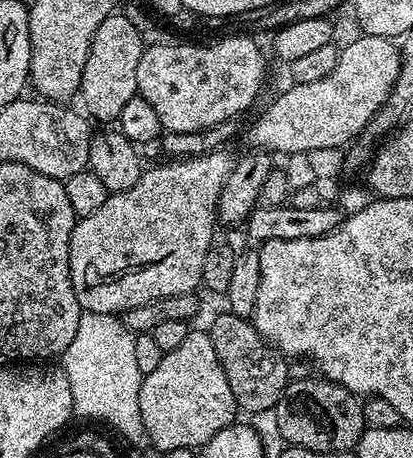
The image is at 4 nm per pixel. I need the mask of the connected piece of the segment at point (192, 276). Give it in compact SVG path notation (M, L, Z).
M227 149L213 150L206 155L193 155L180 158L178 161L167 161L160 167L148 166L143 172L143 176L133 185L133 189L116 191L108 194L105 205L93 213L82 216L76 222L71 234L71 244L69 245L69 269L71 270L71 280L73 281L73 293L77 297L80 308L83 311L93 313L105 313L113 315L125 313L134 307L145 305L149 301L157 301L161 297L173 297L174 295L187 295L196 290L202 284L201 265L205 265L205 253L209 253L211 244L216 238L215 227L217 228L217 208L219 205L219 194L221 193L229 173L235 168L236 156L230 155Z

